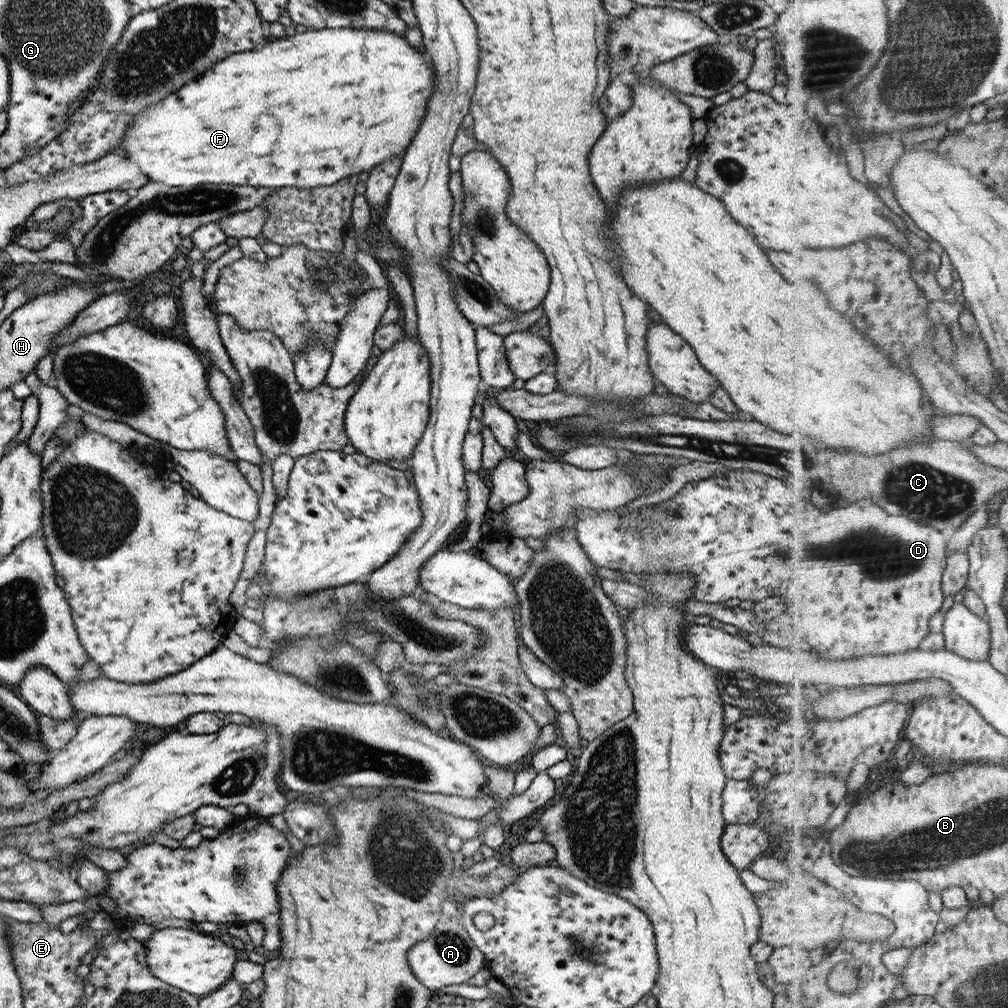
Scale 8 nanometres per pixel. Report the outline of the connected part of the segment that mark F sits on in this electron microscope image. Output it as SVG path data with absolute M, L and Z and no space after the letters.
M340 28L340 29L310 29L303 33L295 33L293 36L283 36L282 38L277 39L276 41L269 41L261 43L258 47L253 50L235 52L226 56L223 60L215 63L215 66L211 66L211 70L203 72L203 80L195 80L195 82L189 82L185 84L183 88L175 90L171 96L163 98L159 104L155 106L149 106L147 110L143 110L141 114L135 116L135 120L127 126L127 132L124 132L125 136L122 136L121 142L117 145L115 153L119 156L125 156L125 158L131 158L135 160L139 168L143 168L142 172L147 174L149 181L157 181L164 184L167 188L169 187L178 187L178 186L191 186L196 184L230 184L237 186L248 186L248 187L267 187L278 189L281 187L291 187L295 188L313 188L317 186L331 186L334 182L341 180L345 177L355 177L359 172L368 172L377 164L385 162L391 157L402 157L407 149L408 144L410 143L411 136L415 136L419 125L421 125L421 119L425 116L425 104L427 104L427 98L429 94L433 92L433 70L431 70L431 62L425 60L425 54L427 52L421 52L421 50L415 50L415 48L409 46L405 38L401 35L395 34L394 32L386 31L385 29L352 29L352 28Z

